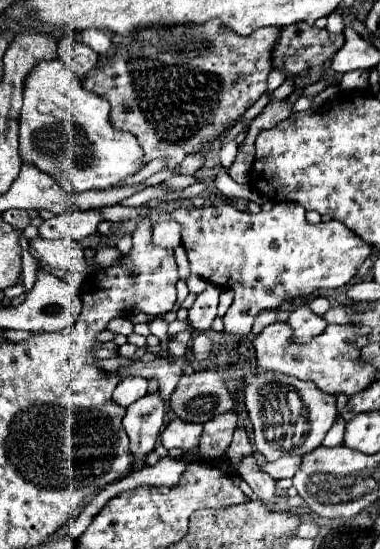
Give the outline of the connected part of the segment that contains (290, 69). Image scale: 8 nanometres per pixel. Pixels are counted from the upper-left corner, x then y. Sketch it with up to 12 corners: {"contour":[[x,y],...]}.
{"contour":[[307,23],[283,29],[273,67],[293,75],[323,65],[343,35]]}

